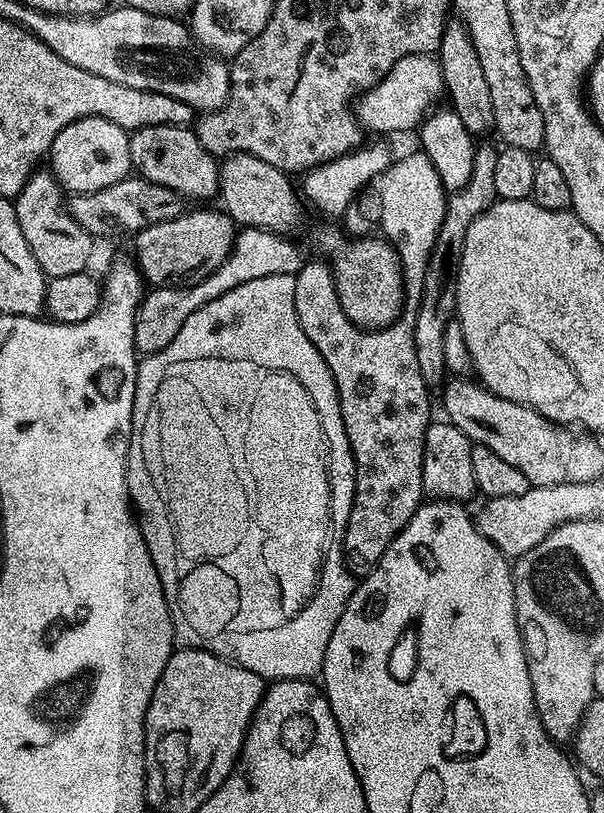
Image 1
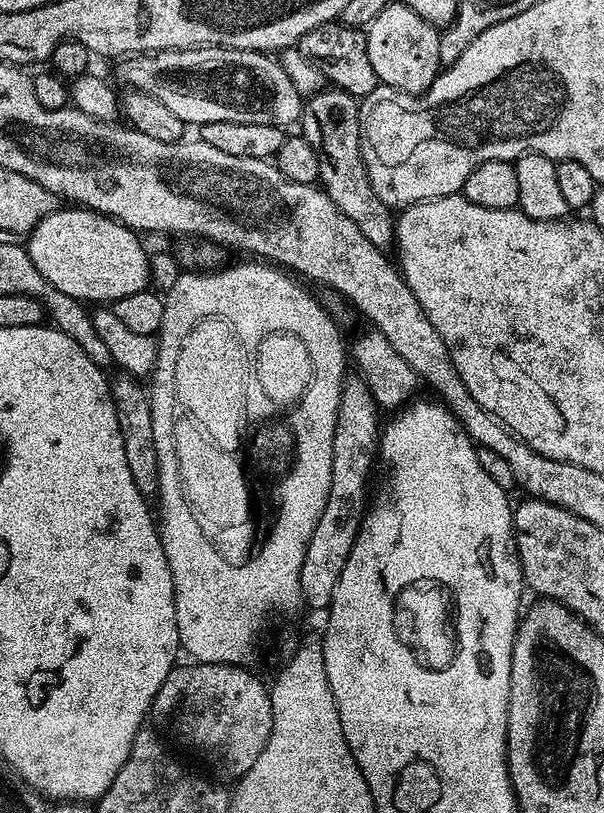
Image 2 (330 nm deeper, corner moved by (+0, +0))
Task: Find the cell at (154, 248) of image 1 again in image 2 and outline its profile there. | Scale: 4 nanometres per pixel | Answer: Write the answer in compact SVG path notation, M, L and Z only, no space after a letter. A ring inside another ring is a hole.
M64 206L42 218L42 222L38 222L38 226L26 238L26 247L30 254L30 262L38 266L38 274L42 274L42 278L46 278L50 286L81 302L115 302L130 294L145 291L149 287L152 262L150 252L144 249L144 244L140 240L143 239L131 228L110 216L93 212L92 209L83 206Z

